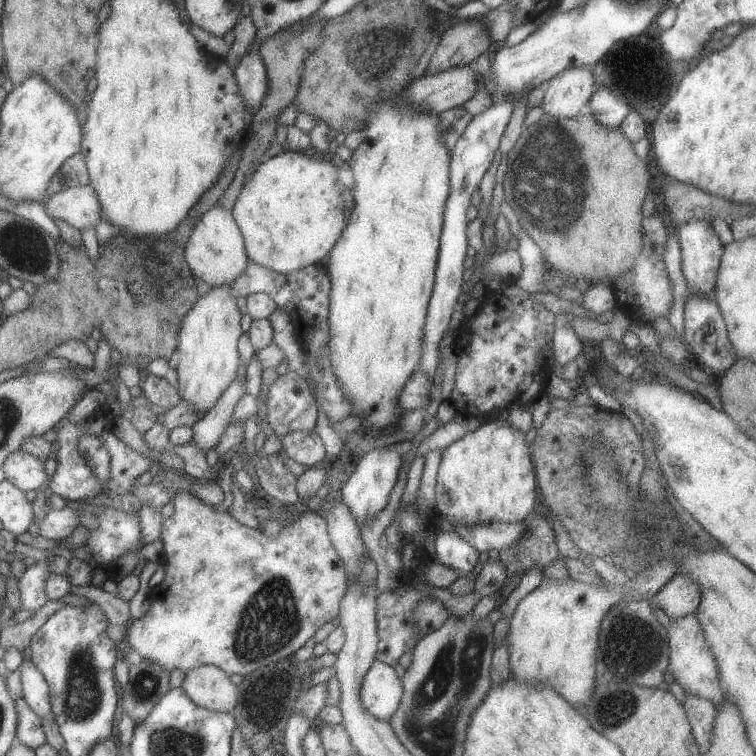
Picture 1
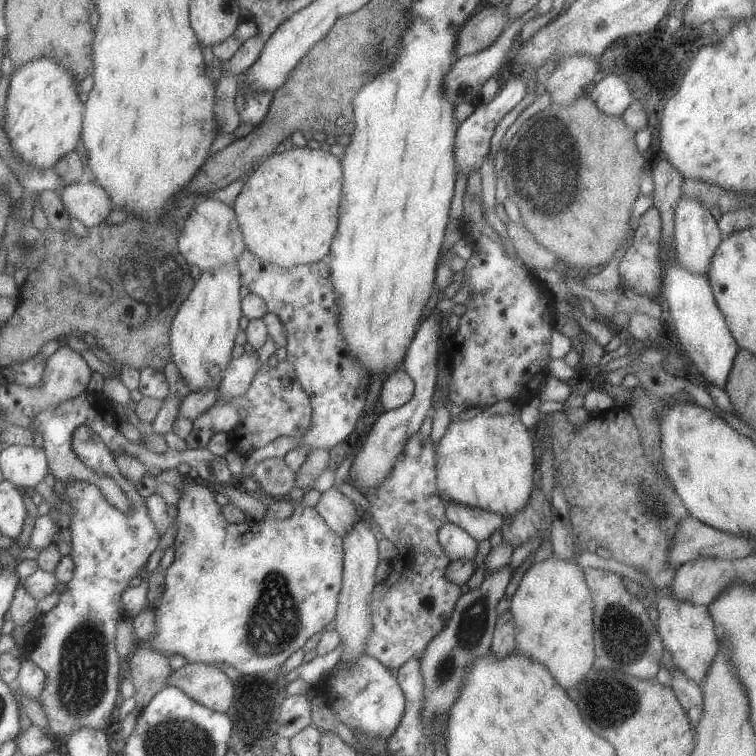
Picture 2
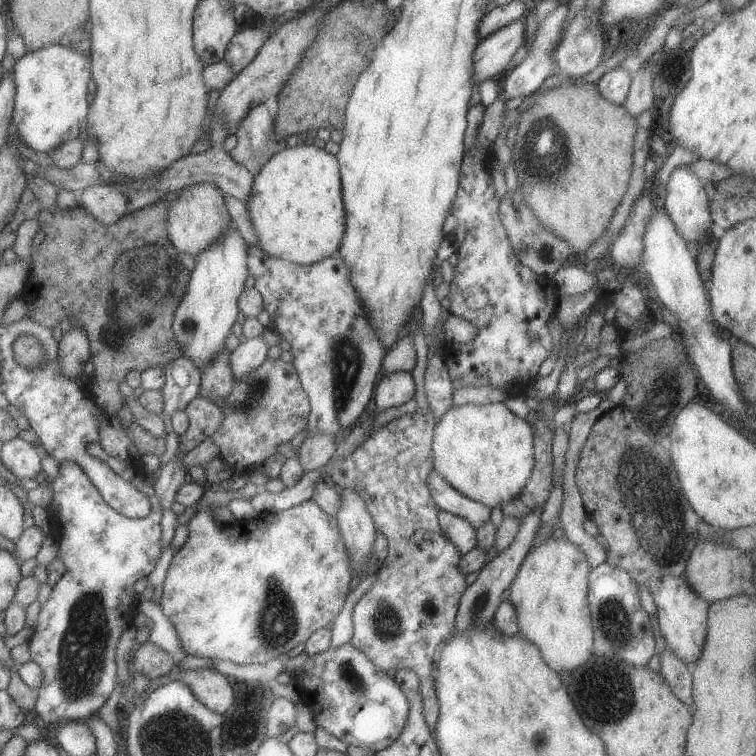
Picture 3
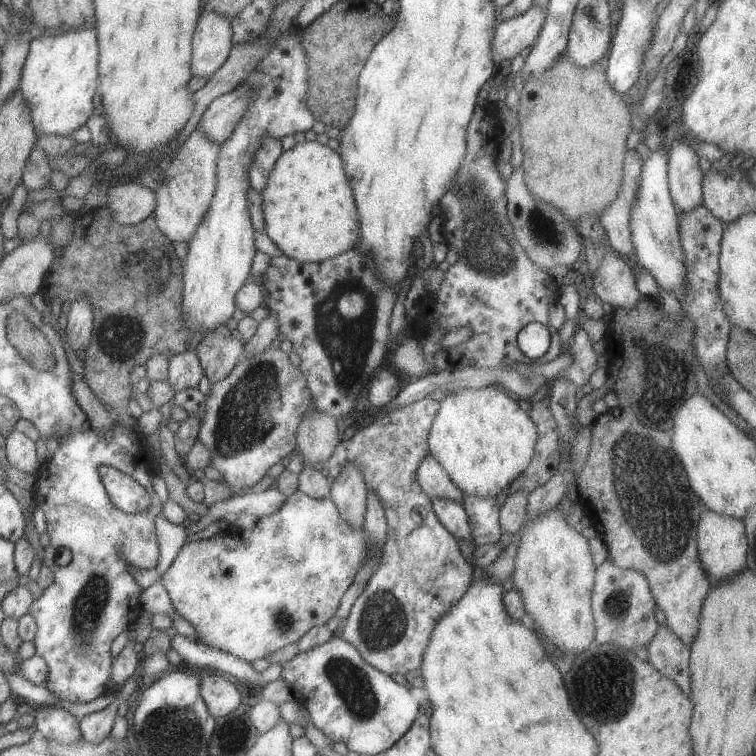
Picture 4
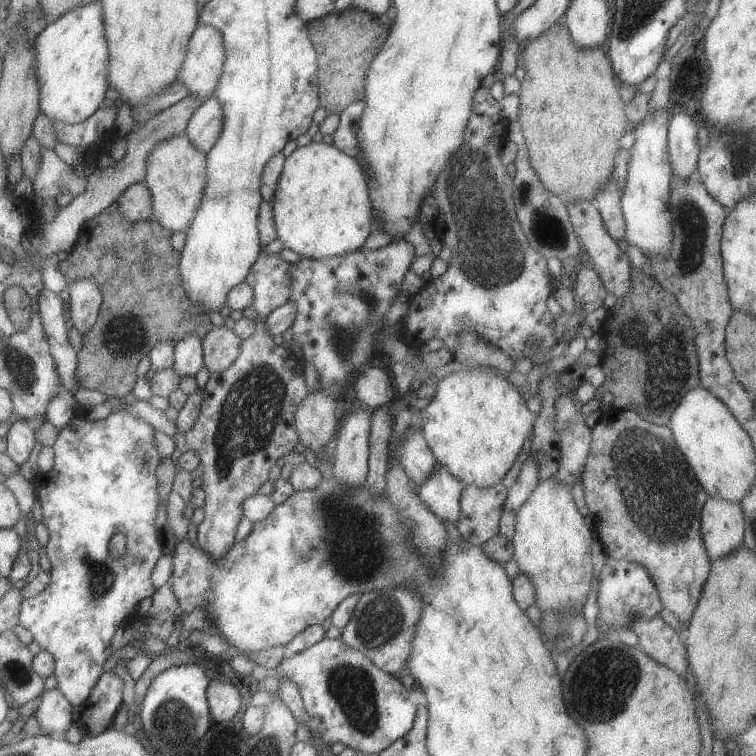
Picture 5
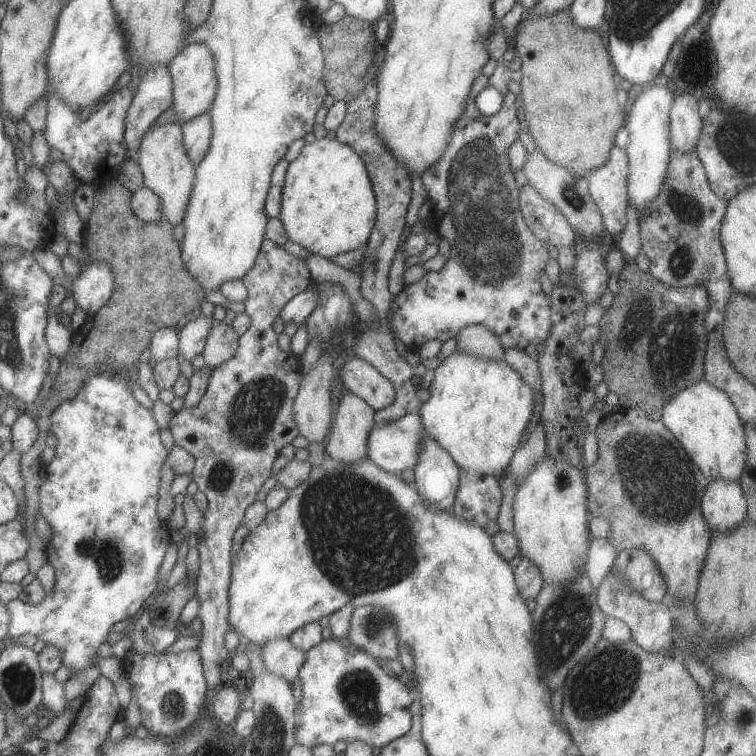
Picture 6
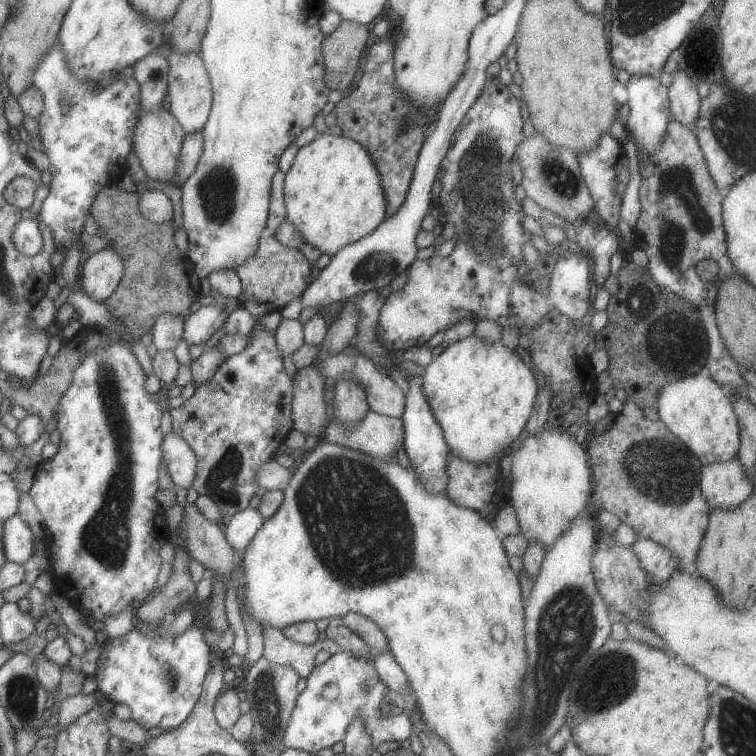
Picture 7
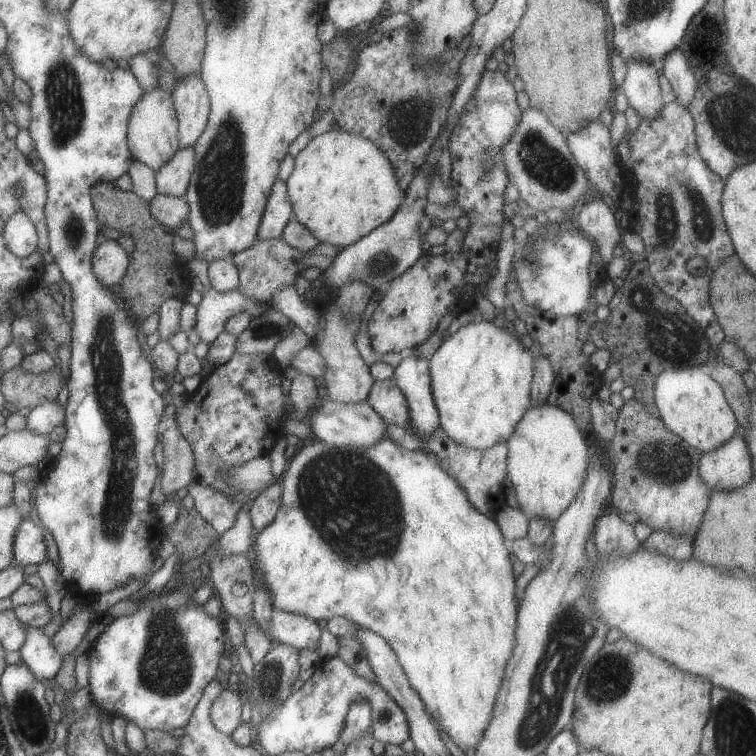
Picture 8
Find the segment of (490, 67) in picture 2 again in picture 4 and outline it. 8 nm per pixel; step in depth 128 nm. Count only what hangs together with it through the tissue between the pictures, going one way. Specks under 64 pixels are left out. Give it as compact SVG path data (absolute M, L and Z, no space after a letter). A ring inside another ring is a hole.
M531 6L515 18L498 20L491 38L493 64L511 60L526 46L531 47L541 30L543 20L545 20L545 8L539 6Z

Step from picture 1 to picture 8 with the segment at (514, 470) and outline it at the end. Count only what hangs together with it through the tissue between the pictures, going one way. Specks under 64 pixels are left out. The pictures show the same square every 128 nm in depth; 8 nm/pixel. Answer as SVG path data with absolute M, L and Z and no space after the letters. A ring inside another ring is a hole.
M492 322L468 323L455 333L445 336L441 345L428 360L430 390L438 411L440 428L458 444L473 449L485 449L496 443L505 443L525 410L531 406L530 383L532 358L527 342L510 327L497 328Z

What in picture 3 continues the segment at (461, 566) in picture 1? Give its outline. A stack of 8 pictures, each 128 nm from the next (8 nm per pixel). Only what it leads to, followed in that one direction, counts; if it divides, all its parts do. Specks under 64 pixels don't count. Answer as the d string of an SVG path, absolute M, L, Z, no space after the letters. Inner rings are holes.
M440 509L437 517L441 534L457 548L460 555L470 552L476 546L476 530L463 518Z

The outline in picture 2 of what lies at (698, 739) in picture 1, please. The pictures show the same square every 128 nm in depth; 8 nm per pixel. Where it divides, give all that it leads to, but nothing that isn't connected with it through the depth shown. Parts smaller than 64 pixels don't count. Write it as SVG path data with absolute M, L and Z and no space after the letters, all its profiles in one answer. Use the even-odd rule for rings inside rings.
M674 666L673 676L671 678L671 690L675 694L675 698L683 707L692 730L697 728L701 712L703 712L703 694L701 694L700 686L695 684L693 680L689 680L681 670L677 670Z

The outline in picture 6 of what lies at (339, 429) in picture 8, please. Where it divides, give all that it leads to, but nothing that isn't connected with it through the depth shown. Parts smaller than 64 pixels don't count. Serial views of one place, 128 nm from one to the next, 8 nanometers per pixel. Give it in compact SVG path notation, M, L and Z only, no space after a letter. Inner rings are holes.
M411 412L401 416L393 422L381 422L374 424L367 436L367 458L374 462L379 468L388 473L413 470L417 462L419 442L424 430L418 412Z

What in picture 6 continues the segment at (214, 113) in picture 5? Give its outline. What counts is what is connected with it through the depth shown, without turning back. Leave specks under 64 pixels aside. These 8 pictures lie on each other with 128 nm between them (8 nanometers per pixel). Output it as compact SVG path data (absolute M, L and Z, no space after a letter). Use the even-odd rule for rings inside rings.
M203 112L187 122L180 124L182 142L187 158L195 166L203 160L211 140L211 118L209 112Z

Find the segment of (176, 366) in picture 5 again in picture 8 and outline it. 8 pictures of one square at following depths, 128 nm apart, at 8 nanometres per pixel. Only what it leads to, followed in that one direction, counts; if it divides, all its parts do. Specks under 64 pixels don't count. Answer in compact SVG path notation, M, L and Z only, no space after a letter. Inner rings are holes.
M212 288L203 293L200 302L196 304L192 329L197 332L197 338L208 346L223 330L223 324L230 316L245 312L251 317L257 317L269 308L267 301L245 298L237 289L220 293Z

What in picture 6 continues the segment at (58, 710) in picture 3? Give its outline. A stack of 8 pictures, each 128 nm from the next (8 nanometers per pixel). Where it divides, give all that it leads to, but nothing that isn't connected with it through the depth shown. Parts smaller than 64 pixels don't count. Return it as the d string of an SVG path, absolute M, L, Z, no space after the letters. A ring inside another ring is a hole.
M111 370L111 372L101 372L95 376L87 376L83 386L79 392L75 394L75 398L71 400L64 400L53 409L50 420L50 431L55 435L57 444L54 448L54 457L49 464L41 465L39 468L38 476L40 480L38 490L38 511L41 516L47 521L51 527L52 535L47 548L44 548L46 553L46 562L51 564L54 568L55 585L53 586L52 593L45 595L43 600L37 605L29 605L21 603L18 599L12 599L4 604L4 608L9 614L7 638L16 640L19 636L29 634L37 636L37 640L42 640L45 645L51 645L59 648L62 657L62 665L70 670L69 676L74 676L79 670L85 667L91 667L96 655L98 646L106 642L107 634L115 628L122 625L128 625L146 606L148 598L156 591L158 583L159 565L163 560L165 550L170 541L171 531L167 529L167 524L159 520L157 516L157 490L159 488L159 468L166 460L168 455L167 450L161 444L159 439L160 428L153 420L153 414L149 409L141 406L133 394L132 389L136 385L129 384L127 380L123 380L119 376L119 372Z

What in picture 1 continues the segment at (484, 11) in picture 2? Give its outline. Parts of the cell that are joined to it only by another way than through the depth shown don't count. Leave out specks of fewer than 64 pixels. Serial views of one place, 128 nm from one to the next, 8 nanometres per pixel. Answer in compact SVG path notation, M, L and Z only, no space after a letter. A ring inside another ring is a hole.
M467 19L447 28L438 42L425 70L427 75L445 72L448 68L468 65L483 52L495 48L487 28L479 20Z

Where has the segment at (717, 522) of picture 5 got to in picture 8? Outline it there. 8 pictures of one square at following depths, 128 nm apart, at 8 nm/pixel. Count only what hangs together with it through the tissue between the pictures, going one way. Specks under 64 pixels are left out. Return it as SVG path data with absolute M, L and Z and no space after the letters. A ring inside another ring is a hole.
M737 432L718 448L701 453L698 472L710 490L734 490L751 480L752 463L742 434Z

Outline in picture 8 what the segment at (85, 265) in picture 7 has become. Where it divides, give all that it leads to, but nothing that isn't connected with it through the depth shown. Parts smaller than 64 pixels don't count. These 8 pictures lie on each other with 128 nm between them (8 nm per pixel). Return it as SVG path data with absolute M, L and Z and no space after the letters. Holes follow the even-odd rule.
M100 239L92 254L91 274L101 286L111 288L123 278L128 264L128 254L116 241Z

